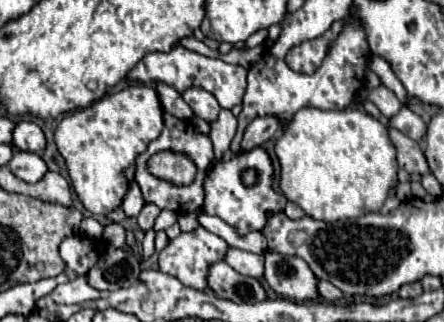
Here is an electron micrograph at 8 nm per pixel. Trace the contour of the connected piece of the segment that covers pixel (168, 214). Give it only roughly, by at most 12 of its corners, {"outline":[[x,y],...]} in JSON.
{"outline":[[162,210],[154,230],[166,230],[178,222],[178,214]]}

